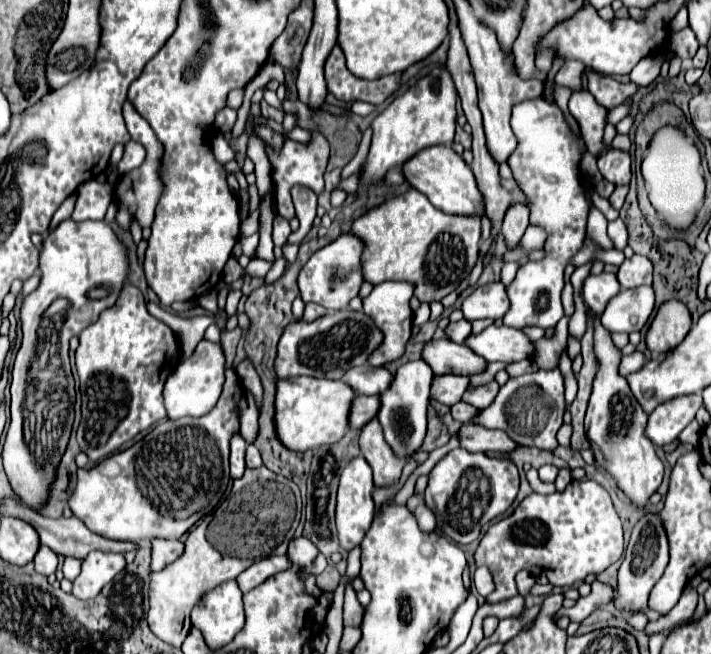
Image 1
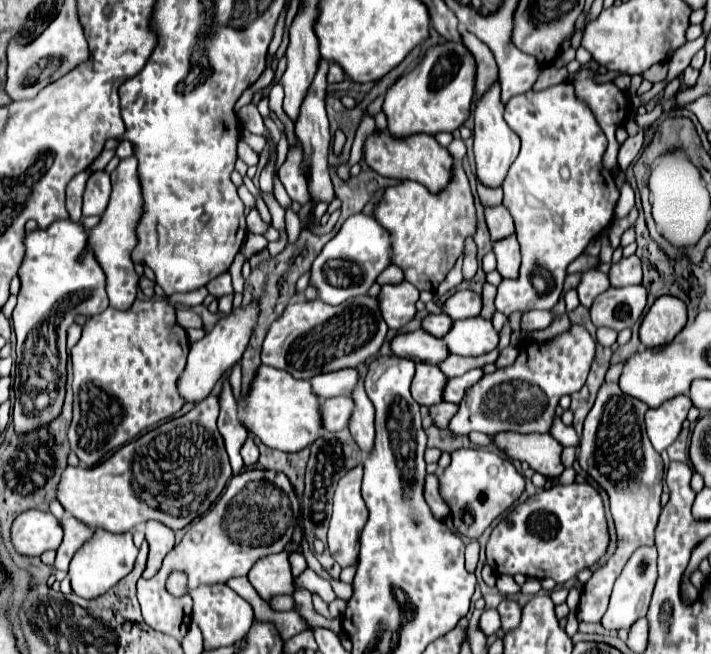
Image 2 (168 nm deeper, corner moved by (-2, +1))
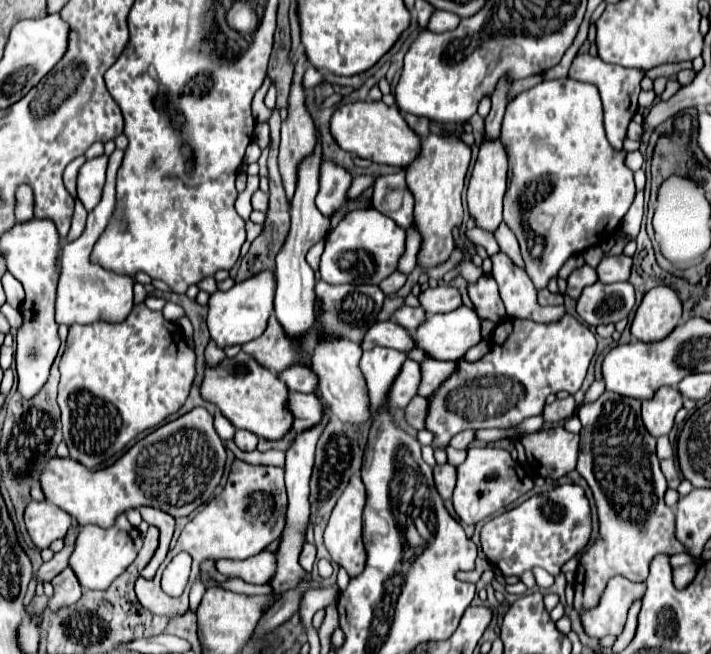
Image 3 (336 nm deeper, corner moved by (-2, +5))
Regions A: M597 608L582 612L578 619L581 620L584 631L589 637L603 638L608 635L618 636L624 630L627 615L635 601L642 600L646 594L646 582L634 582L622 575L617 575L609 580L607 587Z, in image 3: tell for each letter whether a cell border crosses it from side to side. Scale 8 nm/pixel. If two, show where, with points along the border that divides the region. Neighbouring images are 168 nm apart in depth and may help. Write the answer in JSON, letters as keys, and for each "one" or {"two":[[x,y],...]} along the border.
{"A":"one"}

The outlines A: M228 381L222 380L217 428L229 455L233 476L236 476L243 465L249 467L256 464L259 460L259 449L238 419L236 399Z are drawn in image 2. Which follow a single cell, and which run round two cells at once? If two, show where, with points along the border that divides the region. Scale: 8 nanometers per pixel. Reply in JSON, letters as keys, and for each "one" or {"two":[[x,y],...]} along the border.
{"A":{"two":[[249,436],[240,448],[240,456],[244,464]]}}

